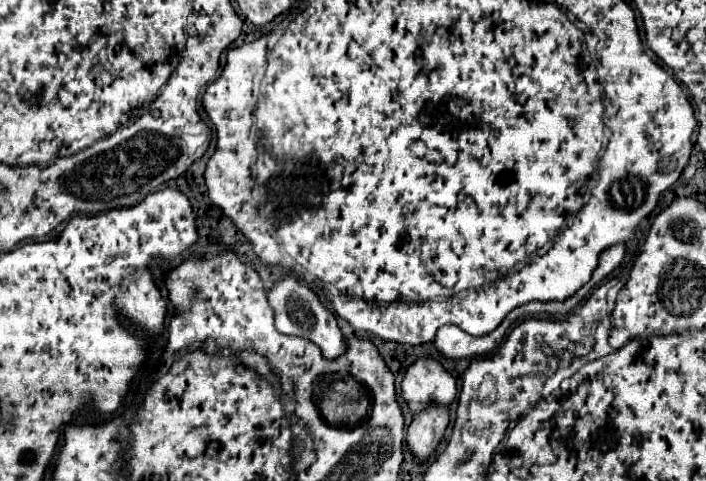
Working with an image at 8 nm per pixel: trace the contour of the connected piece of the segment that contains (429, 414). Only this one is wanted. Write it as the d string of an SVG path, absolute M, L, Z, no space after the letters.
M431 406L415 414L411 426L407 428L407 446L415 460L425 464L437 450L437 444L443 438L443 432L449 422L449 410Z

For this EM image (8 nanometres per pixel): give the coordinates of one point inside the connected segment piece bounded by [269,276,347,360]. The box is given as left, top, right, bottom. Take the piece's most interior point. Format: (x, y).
(298, 312)

